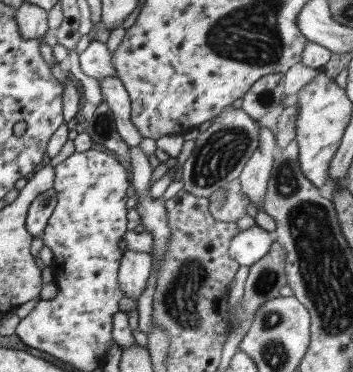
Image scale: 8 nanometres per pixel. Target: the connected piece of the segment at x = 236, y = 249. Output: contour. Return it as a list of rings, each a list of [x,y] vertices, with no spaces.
[[[255,224],[233,236],[228,252],[239,265],[250,267],[267,255],[273,243],[271,232]]]

